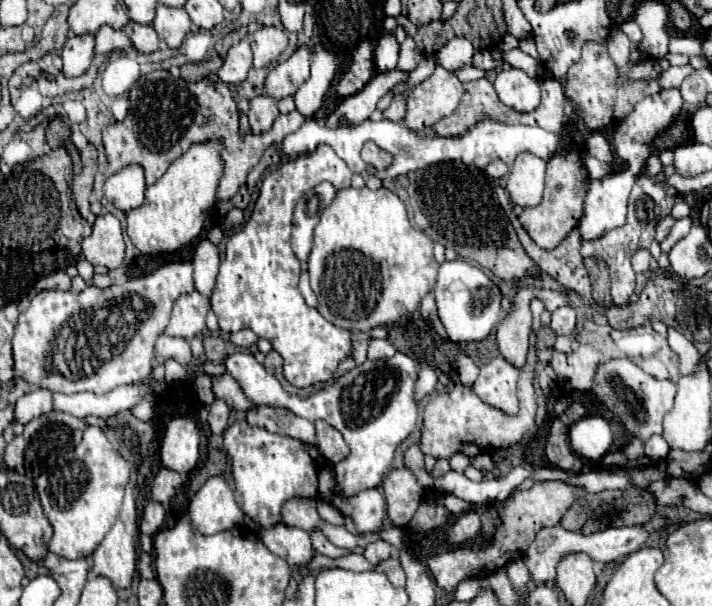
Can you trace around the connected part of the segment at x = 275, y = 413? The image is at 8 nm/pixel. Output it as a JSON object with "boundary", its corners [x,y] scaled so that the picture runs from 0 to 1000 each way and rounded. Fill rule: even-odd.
{"boundary":[[[360,670],[348,680],[351,700],[365,700],[376,706],[376,713],[393,713],[399,719],[419,723],[430,733],[441,733],[441,696],[419,690],[404,673],[382,673],[382,670]]]}

